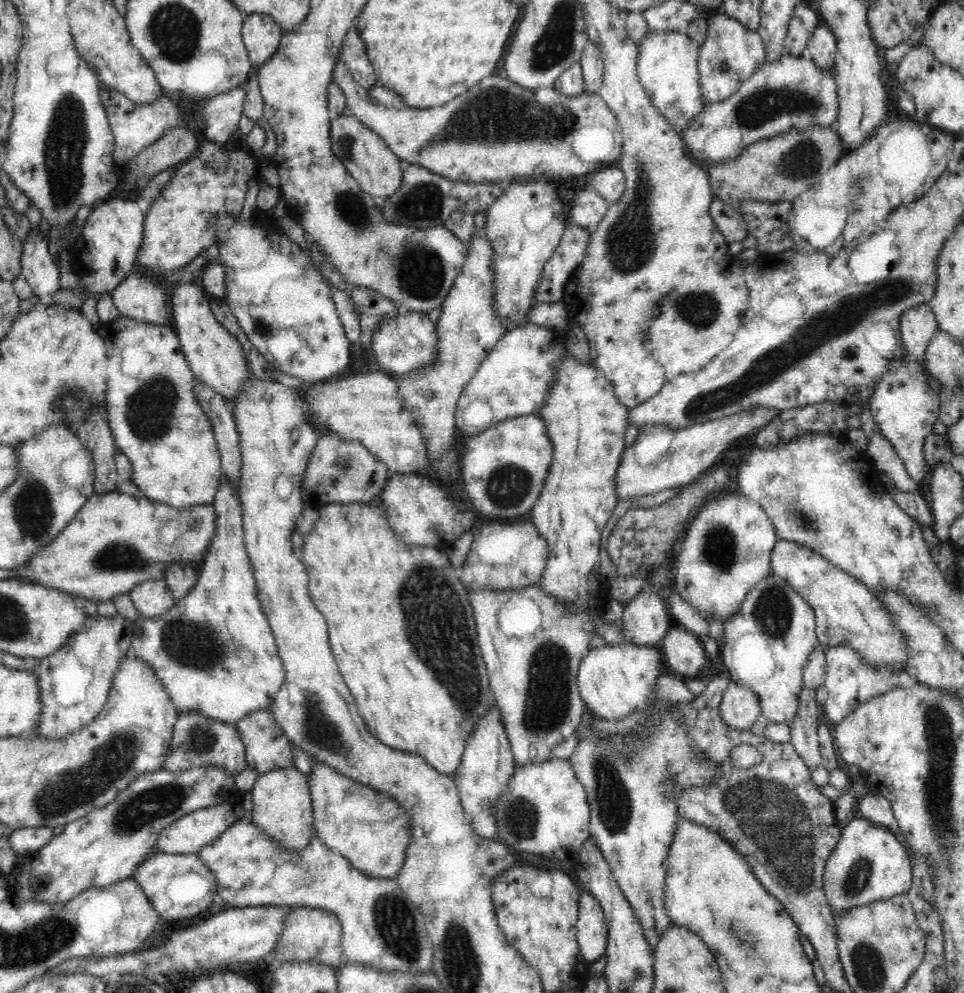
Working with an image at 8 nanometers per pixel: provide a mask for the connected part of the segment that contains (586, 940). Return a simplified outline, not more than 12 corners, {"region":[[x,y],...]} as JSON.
{"region":[[580,894],[576,930],[588,965],[605,954],[607,922],[600,903]]}

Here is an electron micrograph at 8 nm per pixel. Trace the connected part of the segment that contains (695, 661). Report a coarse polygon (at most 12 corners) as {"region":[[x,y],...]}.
{"region":[[673,626],[662,640],[664,665],[684,679],[706,661],[700,638]]}

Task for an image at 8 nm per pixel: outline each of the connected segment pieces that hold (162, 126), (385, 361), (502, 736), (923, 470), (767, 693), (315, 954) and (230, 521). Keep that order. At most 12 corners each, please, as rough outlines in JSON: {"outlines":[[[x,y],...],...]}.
{"outlines":[[[108,85],[100,101],[116,163],[137,158],[174,126],[195,127],[168,96],[137,104]],[[401,307],[373,332],[381,370],[424,370],[437,357],[435,324]],[[496,706],[476,720],[455,776],[470,824],[517,765]],[[924,303],[897,329],[890,364],[866,405],[921,485],[922,449],[940,416],[926,347],[939,326]],[[771,574],[724,619],[720,654],[790,726],[819,646],[814,610]],[[295,907],[276,942],[276,964],[338,966],[340,919]],[[236,487],[200,577],[131,648],[180,712],[237,723],[285,670]]]}

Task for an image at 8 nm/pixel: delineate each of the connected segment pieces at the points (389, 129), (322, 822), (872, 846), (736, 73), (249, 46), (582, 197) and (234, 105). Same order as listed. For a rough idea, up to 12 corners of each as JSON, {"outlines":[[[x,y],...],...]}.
{"outlines":[[[341,58],[345,114],[405,165],[549,183],[622,155],[598,93],[488,76],[444,106],[377,104]],[[318,759],[313,828],[365,875],[396,877],[408,811]],[[851,818],[826,861],[834,912],[907,893],[910,850]],[[707,18],[698,57],[704,103],[721,102],[765,63],[757,31]],[[245,15],[241,36],[259,67],[278,48],[283,33],[270,15]],[[580,188],[542,270],[538,302],[563,300],[610,203]],[[246,91],[210,97],[198,121],[208,141],[226,144],[239,129]]]}

